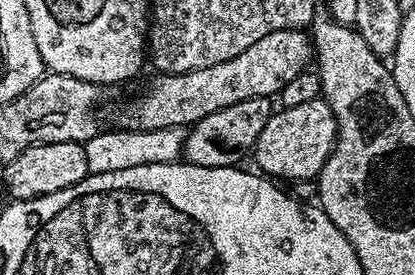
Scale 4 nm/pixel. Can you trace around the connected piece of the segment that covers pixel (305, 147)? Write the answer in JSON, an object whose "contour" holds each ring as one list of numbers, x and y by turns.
{"contour":[[325,98,306,101,303,105,281,107,274,110,270,119,259,133,257,143,251,150,251,158,257,162,256,170,274,180,316,180,323,169,337,140,337,122,331,105]]}

